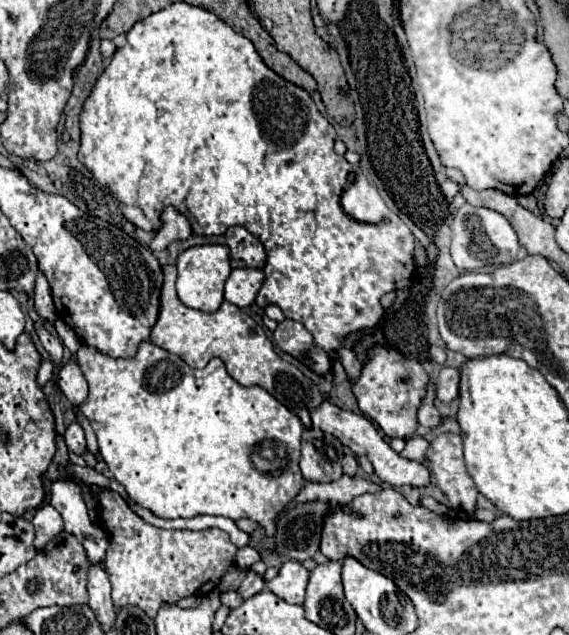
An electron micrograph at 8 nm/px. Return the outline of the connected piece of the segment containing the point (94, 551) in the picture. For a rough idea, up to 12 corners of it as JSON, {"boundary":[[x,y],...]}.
{"boundary":[[54,481],[50,505],[82,543],[90,567],[104,567],[108,537],[88,519],[80,485]]}

